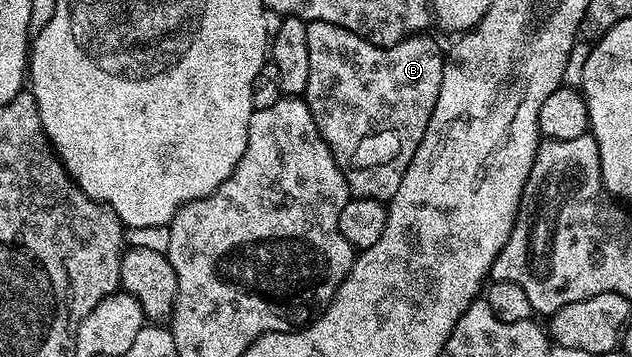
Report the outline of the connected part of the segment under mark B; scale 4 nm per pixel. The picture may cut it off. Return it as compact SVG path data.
M324 21L307 22L306 28L308 29L308 65L310 66L310 72L308 73L308 85L306 86L304 98L308 109L312 113L312 117L316 121L316 129L320 129L324 141L330 147L332 157L336 161L336 165L344 173L346 183L350 187L351 192L360 199L388 201L396 193L396 189L400 189L400 181L404 177L404 173L408 169L408 165L412 161L420 141L424 137L424 129L428 129L428 121L432 117L432 109L436 109L436 97L440 93L440 81L442 80L444 51L441 51L429 39L429 34L426 33L410 35L391 47L378 47L375 43L370 43L362 35L357 35L348 29L337 27Z

